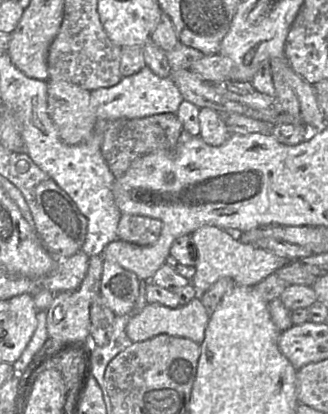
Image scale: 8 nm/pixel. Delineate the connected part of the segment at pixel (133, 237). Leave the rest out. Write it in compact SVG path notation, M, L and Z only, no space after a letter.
M122 214L117 227L117 236L129 243L148 246L158 240L161 231L162 222L159 219Z

